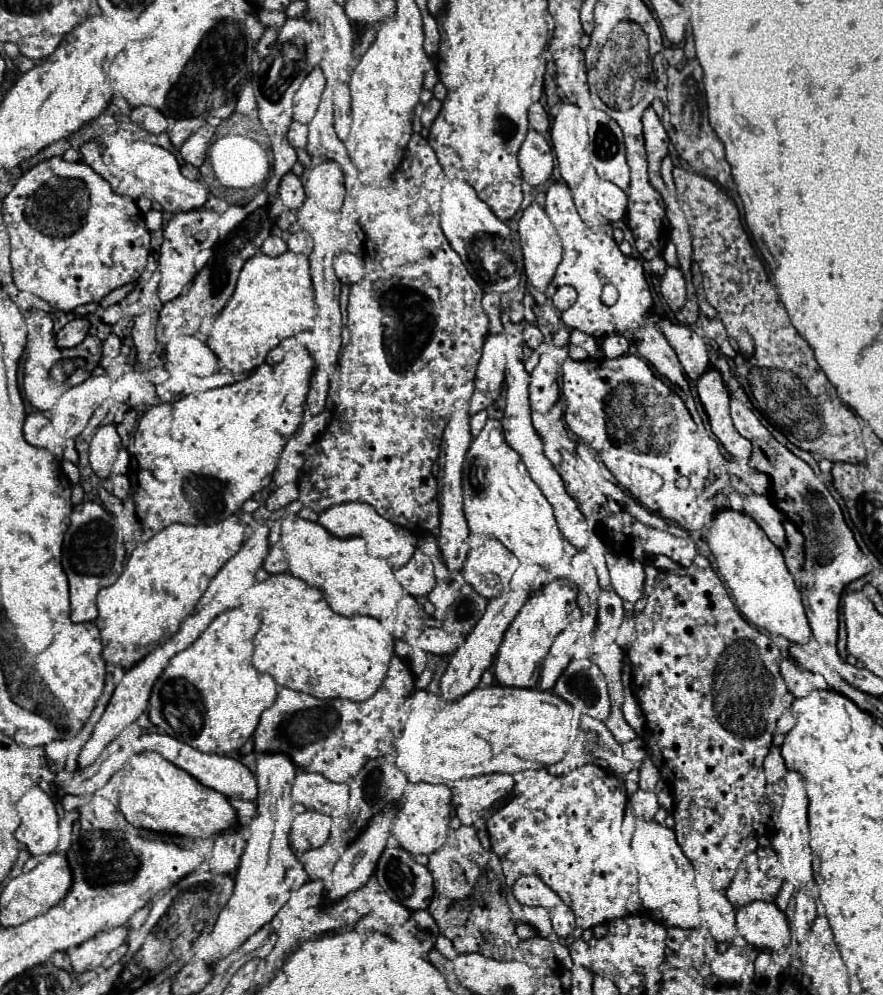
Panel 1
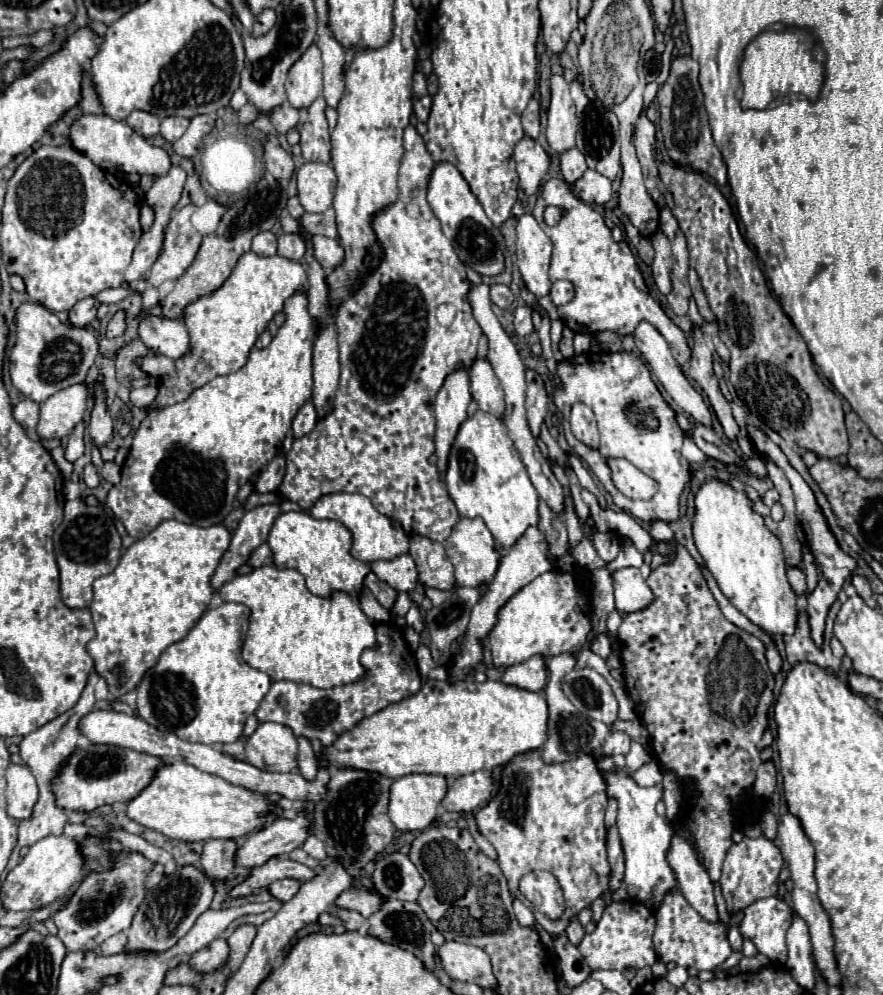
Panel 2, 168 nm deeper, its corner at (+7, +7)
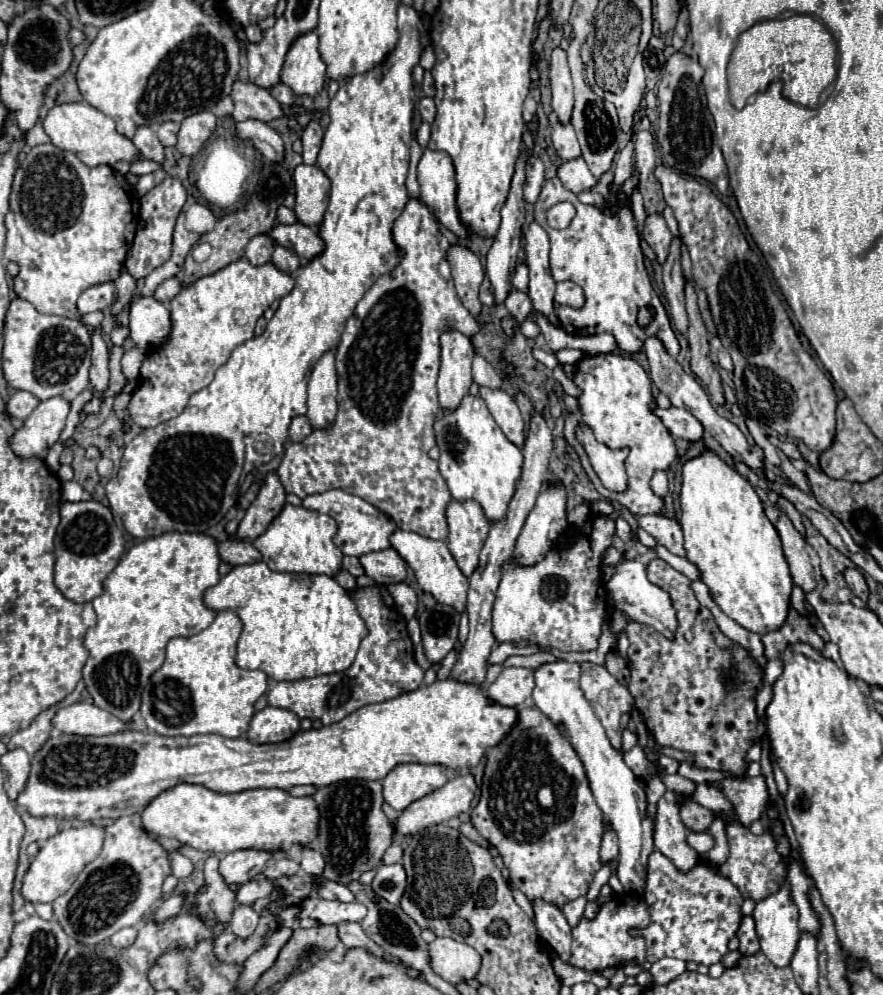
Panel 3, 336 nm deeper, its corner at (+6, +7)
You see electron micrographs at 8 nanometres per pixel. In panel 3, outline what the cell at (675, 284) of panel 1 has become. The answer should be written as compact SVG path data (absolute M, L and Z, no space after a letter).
M661 213L657 215L647 215L645 219L645 227L643 227L643 239L651 245L651 249L657 253L657 261L663 263L669 251L669 243L673 239L673 235L667 229L667 223L663 219Z

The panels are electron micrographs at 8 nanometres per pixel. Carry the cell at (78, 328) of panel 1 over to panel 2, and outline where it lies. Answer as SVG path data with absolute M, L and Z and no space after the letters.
M88 297L88 299L82 299L78 301L70 313L68 313L68 321L72 327L88 327L92 323L92 319L96 317L96 309L98 309L98 301L94 297Z

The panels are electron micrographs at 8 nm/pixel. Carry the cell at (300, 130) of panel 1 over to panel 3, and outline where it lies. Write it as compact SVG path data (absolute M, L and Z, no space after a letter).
M235 79L233 91L229 95L235 103L233 119L235 121L245 121L245 119L259 119L259 121L273 121L283 117L279 101L271 97L271 93L263 87L257 87L255 83L245 83Z

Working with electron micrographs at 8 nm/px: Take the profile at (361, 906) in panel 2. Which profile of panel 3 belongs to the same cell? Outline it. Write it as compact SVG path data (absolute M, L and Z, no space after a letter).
M321 899L311 911L311 919L317 921L317 925L337 925L345 921L361 921L365 915L367 915L365 905L359 901L339 903L339 901Z

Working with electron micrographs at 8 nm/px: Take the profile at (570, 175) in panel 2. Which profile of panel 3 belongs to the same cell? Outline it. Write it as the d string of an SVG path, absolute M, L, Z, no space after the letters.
M555 115L549 117L549 123L551 123L551 129L553 129L553 147L557 149L559 157L563 161L567 159L575 159L581 155L581 147L577 143L577 137L575 137L575 131L573 131L573 125L571 123L561 123L557 121Z

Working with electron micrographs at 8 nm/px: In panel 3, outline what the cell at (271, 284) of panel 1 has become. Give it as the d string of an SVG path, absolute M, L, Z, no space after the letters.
M239 259L213 275L185 285L171 299L169 339L159 347L151 347L139 369L139 387L127 405L131 421L145 429L177 417L189 397L213 381L215 371L225 365L231 351L253 337L255 323L263 311L291 289L291 275L279 271L273 263L253 267L247 259Z

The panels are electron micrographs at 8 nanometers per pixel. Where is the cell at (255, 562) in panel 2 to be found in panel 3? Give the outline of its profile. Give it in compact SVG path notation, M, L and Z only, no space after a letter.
M227 539L227 541L221 541L221 543L217 545L217 551L219 551L221 561L229 563L231 567L261 561L261 553L259 553L249 541Z

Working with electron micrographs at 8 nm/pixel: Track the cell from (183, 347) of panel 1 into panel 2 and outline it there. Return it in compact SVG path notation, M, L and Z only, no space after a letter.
M144 317L140 323L140 341L152 351L166 355L170 359L180 359L192 349L188 343L188 329L184 321L162 319L162 317Z

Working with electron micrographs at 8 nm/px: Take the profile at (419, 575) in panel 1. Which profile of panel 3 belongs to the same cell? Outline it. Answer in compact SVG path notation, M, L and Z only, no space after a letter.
M393 547L385 549L385 551L365 553L359 557L359 561L361 561L361 567L365 569L365 575L369 579L373 579L377 585L401 583L407 577L405 561Z

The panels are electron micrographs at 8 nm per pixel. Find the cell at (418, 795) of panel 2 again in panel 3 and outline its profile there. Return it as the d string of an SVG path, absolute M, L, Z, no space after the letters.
M401 763L385 775L383 799L397 811L403 811L413 801L433 793L447 783L447 769L441 765Z

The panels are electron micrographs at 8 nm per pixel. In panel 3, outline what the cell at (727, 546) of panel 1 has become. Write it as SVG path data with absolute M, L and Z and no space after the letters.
M703 451L699 457L693 457L687 463L683 463L681 477L683 481L679 493L679 505L681 505L679 523L685 537L683 543L687 553L685 557L699 569L701 581L709 587L713 601L721 607L721 611L727 617L737 621L747 631L765 635L769 631L779 629L787 619L793 581L789 575L789 565L783 557L777 529L765 517L763 503L755 493L753 485L733 465L727 465L713 451Z

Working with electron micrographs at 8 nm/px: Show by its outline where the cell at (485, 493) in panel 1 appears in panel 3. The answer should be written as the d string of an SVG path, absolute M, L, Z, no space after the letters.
M465 395L459 407L453 411L441 411L435 417L435 439L441 451L439 471L449 485L453 499L465 501L475 499L481 503L489 521L505 517L507 503L515 493L515 483L521 475L523 453L517 445L507 441L503 431L497 427L481 395Z

